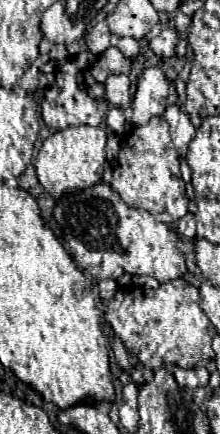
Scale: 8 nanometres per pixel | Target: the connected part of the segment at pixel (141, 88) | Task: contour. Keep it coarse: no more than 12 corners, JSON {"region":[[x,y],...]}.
{"region":[[156,67],[142,73],[132,123],[144,125],[166,109],[168,81]]}

